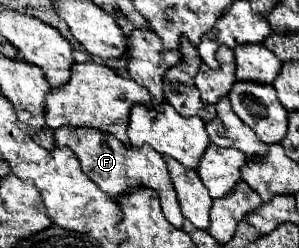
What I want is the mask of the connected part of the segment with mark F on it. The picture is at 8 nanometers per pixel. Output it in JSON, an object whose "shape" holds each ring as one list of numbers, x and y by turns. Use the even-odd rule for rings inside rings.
{"shape":[[58,128,54,132,54,136,56,136,56,146,68,146,78,156,86,176,90,180,94,180,108,196,116,198,118,194,126,192,132,186,152,188,160,196,166,220,172,226,182,228,184,216,180,212,178,198,176,198,174,186,172,186,172,180,168,176,168,170,166,170,166,162,154,148,148,148,146,144,140,148,124,146,120,140,116,140,116,136,112,136,108,132,100,132,96,128]]}

